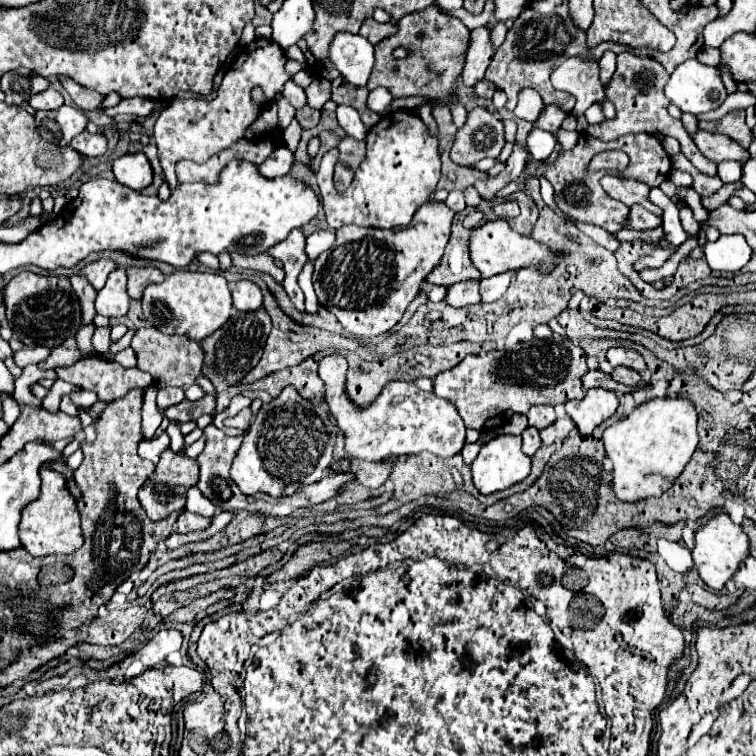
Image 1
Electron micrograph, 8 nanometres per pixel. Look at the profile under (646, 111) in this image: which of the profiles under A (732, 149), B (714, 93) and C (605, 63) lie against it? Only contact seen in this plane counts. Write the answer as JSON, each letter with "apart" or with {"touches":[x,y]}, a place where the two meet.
{"A":{"touches":[700,151]},"B":{"touches":[663,89]},"C":{"touches":[614,71]}}

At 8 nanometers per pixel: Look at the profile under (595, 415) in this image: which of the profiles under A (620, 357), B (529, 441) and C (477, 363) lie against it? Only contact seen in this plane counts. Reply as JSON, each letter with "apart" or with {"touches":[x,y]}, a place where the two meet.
{"A":"apart","B":"apart","C":{"touches":[577,399]}}

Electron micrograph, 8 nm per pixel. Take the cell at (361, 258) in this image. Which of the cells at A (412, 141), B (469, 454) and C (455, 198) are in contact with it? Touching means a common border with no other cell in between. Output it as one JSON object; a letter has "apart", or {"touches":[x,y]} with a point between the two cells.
{"A":{"touches":[384,228]},"B":"apart","C":{"touches":[449,207]}}

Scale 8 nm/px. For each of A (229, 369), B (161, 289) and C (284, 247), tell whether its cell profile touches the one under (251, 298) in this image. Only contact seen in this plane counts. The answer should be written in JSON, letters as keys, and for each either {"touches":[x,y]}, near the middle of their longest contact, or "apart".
{"A":{"touches":[246,311]},"B":{"touches":[231,296]},"C":"apart"}

